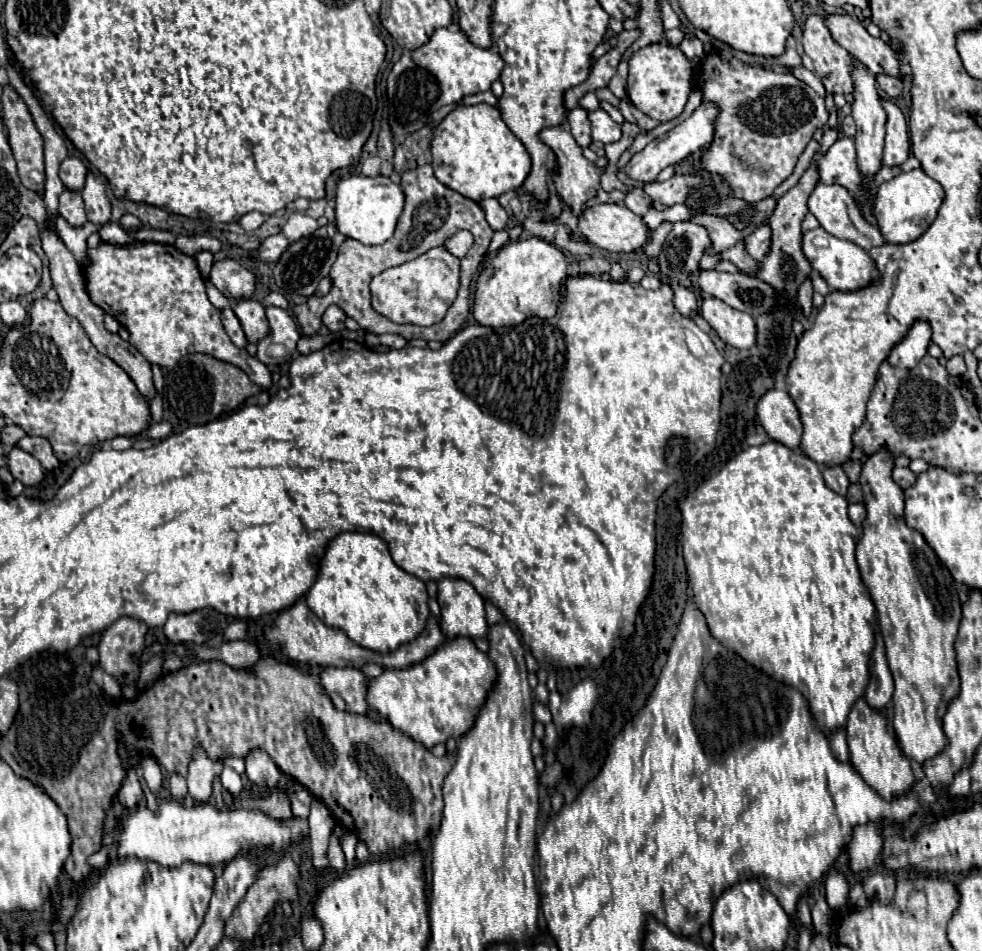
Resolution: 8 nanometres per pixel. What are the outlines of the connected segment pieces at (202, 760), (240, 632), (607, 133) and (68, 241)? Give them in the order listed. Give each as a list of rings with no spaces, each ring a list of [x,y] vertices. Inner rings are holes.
[[[196,746],[188,766],[188,794],[198,802],[208,802],[212,796],[212,784],[222,774],[224,762],[212,760],[204,748]]]
[[[232,621],[224,631],[224,642],[234,641],[245,638],[248,626],[243,621]]]
[[[598,108],[594,112],[588,112],[588,120],[592,124],[592,140],[608,144],[608,142],[618,142],[622,138],[620,126],[604,110]]]
[[[58,216],[56,220],[56,228],[58,228],[58,234],[60,238],[64,240],[64,244],[68,246],[68,250],[80,260],[80,264],[84,262],[84,252],[86,252],[86,238],[90,234],[94,234],[98,228],[92,224],[92,222],[86,222],[84,226],[80,228],[72,228],[62,216]]]

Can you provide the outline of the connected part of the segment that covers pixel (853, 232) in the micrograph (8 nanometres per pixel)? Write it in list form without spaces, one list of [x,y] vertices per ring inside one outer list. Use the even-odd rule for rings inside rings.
[[[816,184],[814,192],[812,192],[810,200],[808,200],[808,208],[810,208],[810,212],[816,216],[816,220],[820,222],[820,226],[822,226],[826,232],[830,232],[830,234],[836,236],[836,238],[852,240],[852,242],[856,242],[860,248],[864,248],[866,252],[868,252],[870,248],[874,248],[874,246],[886,244],[882,232],[880,232],[876,226],[872,226],[872,224],[868,224],[868,222],[864,220],[864,216],[862,216],[860,210],[856,208],[856,202],[852,200],[850,192],[848,192],[844,186],[840,186],[840,184]]]

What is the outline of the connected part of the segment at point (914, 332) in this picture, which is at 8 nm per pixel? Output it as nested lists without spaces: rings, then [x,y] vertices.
[[[916,320],[908,328],[904,338],[890,350],[888,362],[898,368],[908,368],[908,370],[914,368],[918,360],[928,352],[930,336],[932,336],[930,324],[926,320]]]

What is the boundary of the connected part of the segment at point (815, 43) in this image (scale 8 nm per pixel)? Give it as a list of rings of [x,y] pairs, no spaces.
[[[812,14],[806,18],[802,46],[804,52],[814,62],[814,72],[822,80],[824,88],[830,94],[848,94],[852,92],[850,78],[850,60],[852,56],[832,40],[828,26],[824,24],[824,16]]]

